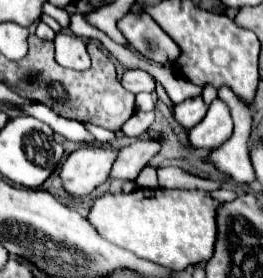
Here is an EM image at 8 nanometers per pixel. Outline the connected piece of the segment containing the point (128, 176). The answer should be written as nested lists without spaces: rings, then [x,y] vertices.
[[[137,140],[125,148],[121,148],[119,158],[113,164],[111,178],[119,180],[135,180],[139,172],[145,168],[145,164],[161,150],[159,140]]]

